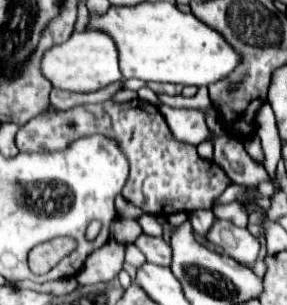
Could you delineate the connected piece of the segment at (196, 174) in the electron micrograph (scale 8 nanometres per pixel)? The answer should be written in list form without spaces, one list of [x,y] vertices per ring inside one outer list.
[[[140,98],[120,104],[112,100],[102,104],[84,104],[66,112],[48,110],[18,130],[16,144],[22,152],[60,152],[74,140],[92,134],[102,134],[118,142],[122,154],[130,162],[130,176],[124,184],[122,196],[146,214],[170,216],[174,212],[210,208],[232,184],[216,162],[212,164],[210,160],[198,156],[196,146],[176,140],[160,110]]]

